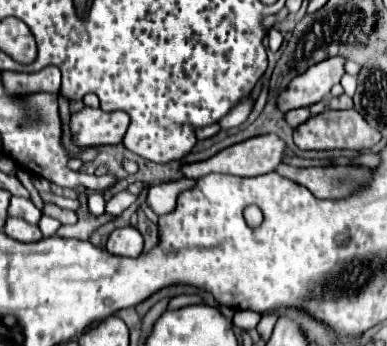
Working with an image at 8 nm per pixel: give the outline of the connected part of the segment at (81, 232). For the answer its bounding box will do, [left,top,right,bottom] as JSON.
[56,196,112,240]

